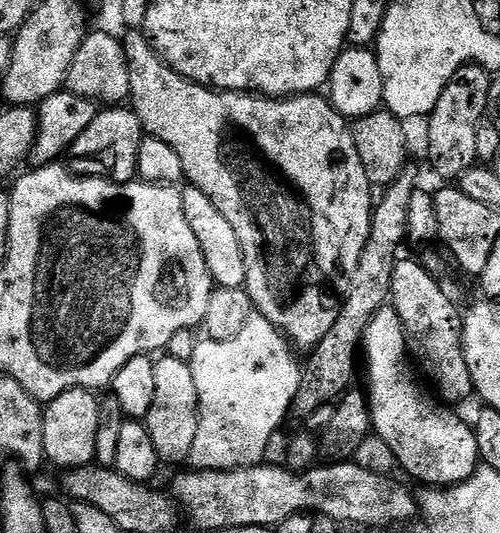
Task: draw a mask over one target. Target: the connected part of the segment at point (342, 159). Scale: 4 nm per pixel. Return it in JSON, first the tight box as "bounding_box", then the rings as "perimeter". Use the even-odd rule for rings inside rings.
{"bounding_box":[122,30,373,350],"perimeter":[[[131,30],[122,37],[125,58],[129,62],[129,86],[131,99],[129,106],[137,114],[144,133],[153,138],[161,138],[161,142],[169,142],[179,157],[186,183],[192,188],[209,194],[213,206],[229,218],[233,231],[241,242],[241,254],[245,254],[246,290],[251,296],[254,311],[260,316],[269,318],[273,326],[278,328],[296,349],[314,350],[329,334],[333,322],[337,322],[337,314],[341,314],[341,306],[349,294],[349,286],[353,282],[353,274],[357,274],[357,262],[361,262],[361,254],[365,250],[365,242],[371,233],[371,213],[373,211],[373,186],[369,182],[369,174],[365,174],[365,166],[361,166],[361,154],[357,154],[357,142],[353,142],[351,124],[342,116],[330,99],[323,94],[296,94],[286,98],[276,98],[266,94],[253,92],[228,92],[207,88],[204,84],[193,82],[177,70],[173,70],[163,61],[155,50],[154,44],[142,31]]]}

